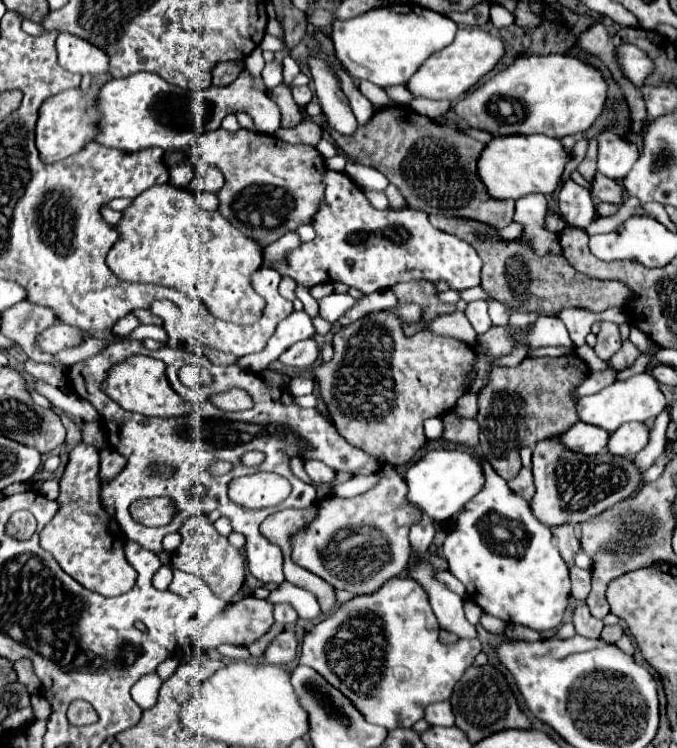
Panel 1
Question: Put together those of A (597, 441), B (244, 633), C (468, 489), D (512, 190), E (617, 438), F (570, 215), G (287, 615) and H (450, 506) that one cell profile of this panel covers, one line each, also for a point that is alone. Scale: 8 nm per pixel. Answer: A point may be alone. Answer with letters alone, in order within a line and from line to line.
A
B
C H
D
E
F
G

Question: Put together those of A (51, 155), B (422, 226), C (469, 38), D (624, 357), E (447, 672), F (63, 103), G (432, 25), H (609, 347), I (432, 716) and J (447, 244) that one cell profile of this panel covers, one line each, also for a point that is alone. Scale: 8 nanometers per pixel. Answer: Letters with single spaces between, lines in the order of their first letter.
A F
B J
C
D
E
G
H
I

